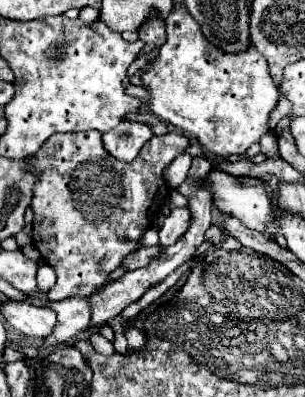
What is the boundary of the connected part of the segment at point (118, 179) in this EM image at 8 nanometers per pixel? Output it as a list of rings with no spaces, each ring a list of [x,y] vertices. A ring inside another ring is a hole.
[[[95,129],[81,133],[57,133],[45,141],[41,151],[31,161],[31,169],[39,175],[31,201],[35,211],[33,245],[39,249],[43,261],[57,273],[57,283],[47,293],[49,301],[85,297],[107,283],[109,273],[121,265],[125,255],[137,249],[137,241],[151,225],[153,213],[167,201],[169,189],[163,179],[163,169],[190,145],[190,140],[183,134],[168,132],[154,136],[131,163],[125,163],[105,151],[101,137],[103,133]]]

